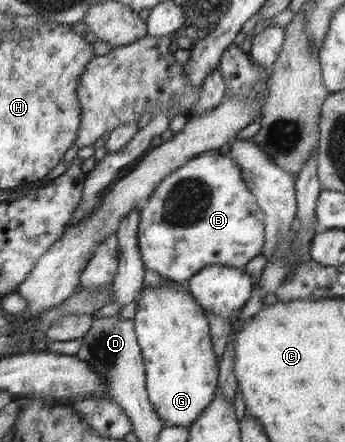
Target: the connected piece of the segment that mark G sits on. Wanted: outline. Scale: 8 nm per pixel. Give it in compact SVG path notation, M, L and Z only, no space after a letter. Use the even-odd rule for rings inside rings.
M181 283L179 288L144 286L136 303L137 309L133 321L139 346L142 347L142 358L146 360L146 390L149 392L149 400L154 404L154 410L158 412L159 419L162 419L165 426L193 425L216 398L215 390L217 390L217 360L211 348L209 322L203 314L203 308L184 283Z

